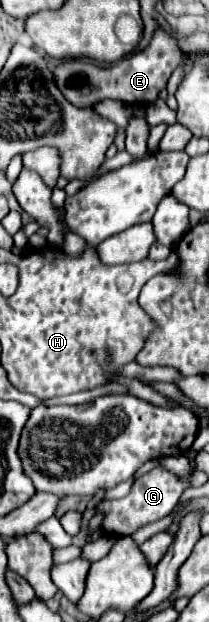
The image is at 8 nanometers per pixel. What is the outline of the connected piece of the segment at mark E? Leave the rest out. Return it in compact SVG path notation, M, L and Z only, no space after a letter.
M156 32L152 44L148 44L146 50L134 52L116 64L108 64L100 68L92 62L70 60L58 64L52 72L54 72L56 86L60 88L64 98L78 108L94 108L102 100L118 100L132 106L148 106L158 100L160 90L166 88L170 74L180 64L180 58L182 54L176 48L176 44L172 44L172 36L164 36L164 32Z

